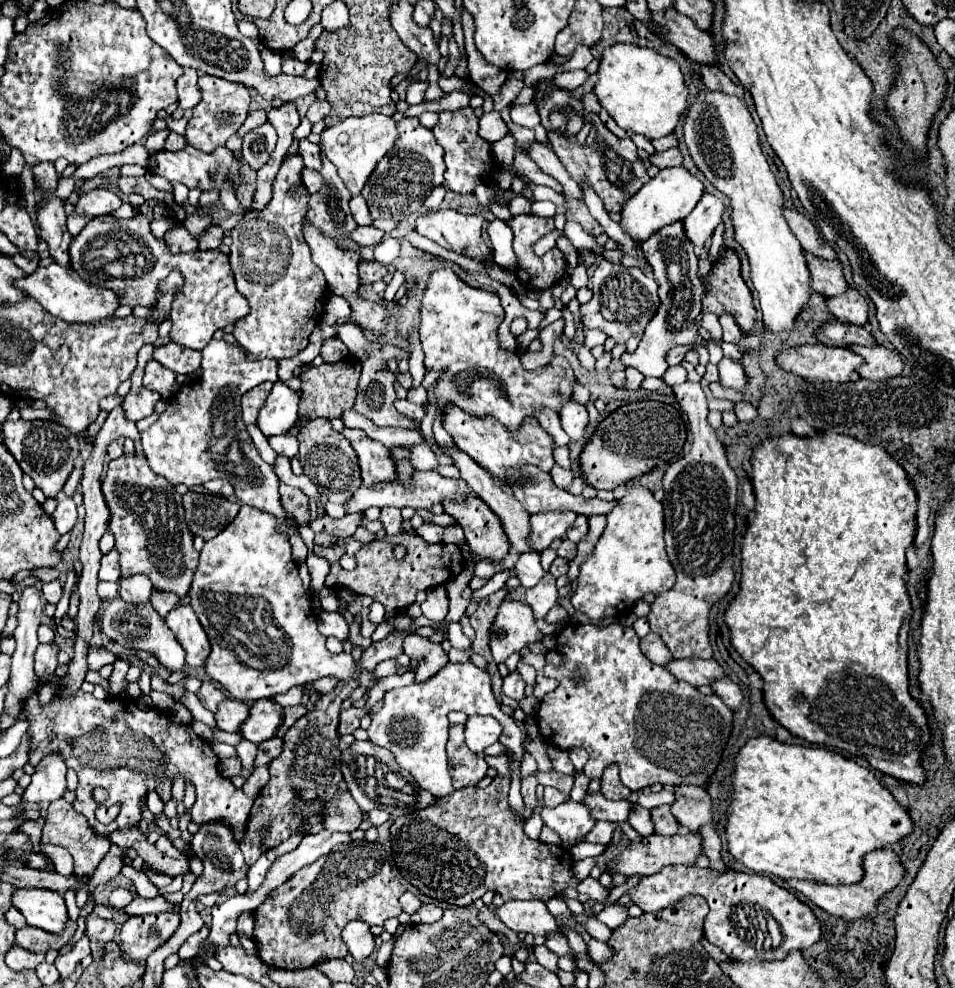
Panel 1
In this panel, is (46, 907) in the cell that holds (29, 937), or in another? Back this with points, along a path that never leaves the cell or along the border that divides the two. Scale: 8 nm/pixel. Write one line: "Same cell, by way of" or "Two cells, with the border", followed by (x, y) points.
Two cells, with the border (29, 925), (36, 928), (41, 928), (42, 930), (45, 930), (46, 932), (51, 932), (52, 934), (63, 934), (69, 919)

